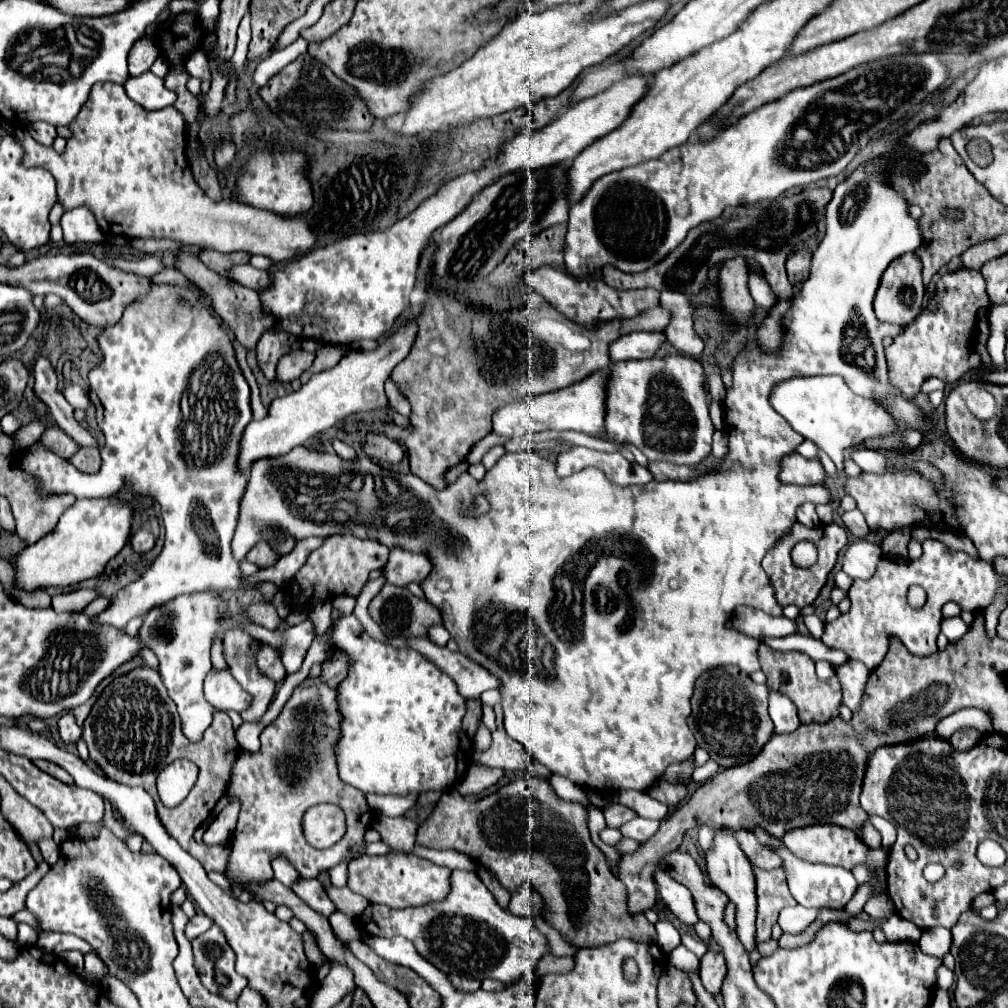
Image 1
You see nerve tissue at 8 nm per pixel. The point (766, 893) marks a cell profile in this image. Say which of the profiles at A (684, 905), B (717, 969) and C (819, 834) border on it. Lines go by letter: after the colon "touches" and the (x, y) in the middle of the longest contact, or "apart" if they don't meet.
A: apart
B: apart
C: apart

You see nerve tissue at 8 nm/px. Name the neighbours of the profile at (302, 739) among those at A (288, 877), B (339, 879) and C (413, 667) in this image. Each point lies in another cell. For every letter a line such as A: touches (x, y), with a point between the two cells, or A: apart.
A: touches (288, 860)
B: touches (338, 863)
C: touches (335, 748)

